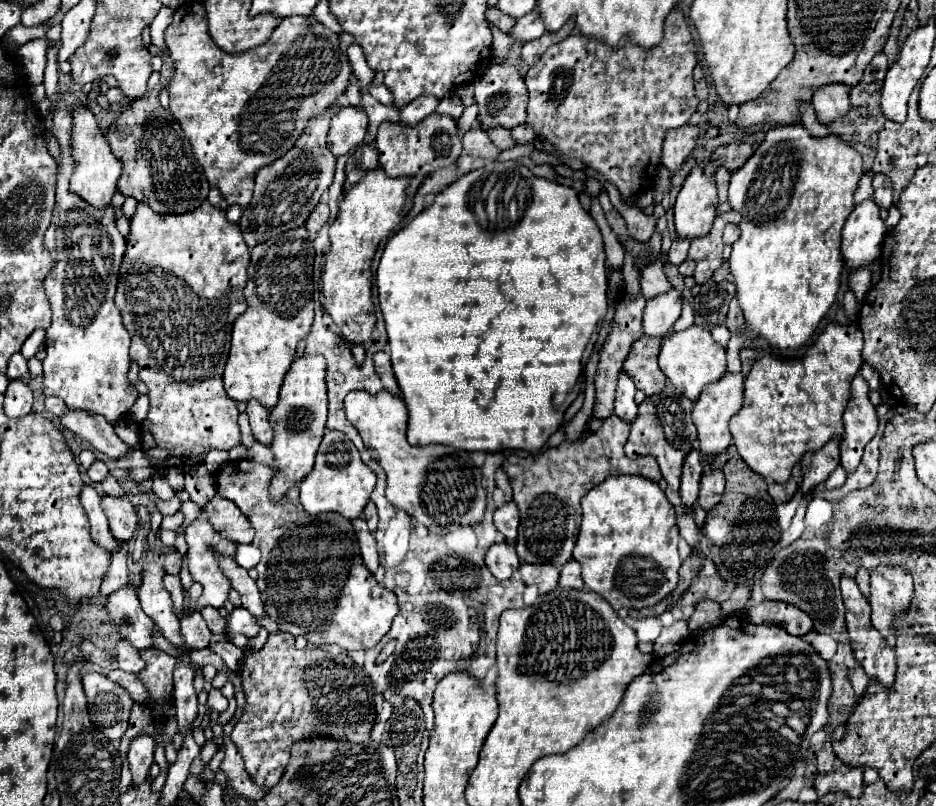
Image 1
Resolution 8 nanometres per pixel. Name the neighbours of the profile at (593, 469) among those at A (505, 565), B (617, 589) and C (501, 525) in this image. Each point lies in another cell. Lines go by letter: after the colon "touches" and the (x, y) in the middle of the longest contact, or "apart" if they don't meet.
A: touches (517, 554)
B: touches (596, 485)
C: touches (519, 520)

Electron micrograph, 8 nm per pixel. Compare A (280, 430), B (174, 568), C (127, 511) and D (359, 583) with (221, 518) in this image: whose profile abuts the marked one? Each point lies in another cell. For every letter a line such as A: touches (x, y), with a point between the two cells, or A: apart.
A: apart
B: apart
C: apart
D: touches (241, 511)

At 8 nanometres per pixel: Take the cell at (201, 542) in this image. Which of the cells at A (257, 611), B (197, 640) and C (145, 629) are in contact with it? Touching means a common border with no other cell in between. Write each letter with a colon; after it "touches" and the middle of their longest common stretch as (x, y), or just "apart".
A: touches (223, 571)
B: touches (191, 612)
C: apart

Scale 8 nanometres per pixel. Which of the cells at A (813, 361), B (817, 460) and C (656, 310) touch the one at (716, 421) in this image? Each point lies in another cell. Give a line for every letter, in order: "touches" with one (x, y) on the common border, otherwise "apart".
A: touches (737, 412)
B: apart
C: apart

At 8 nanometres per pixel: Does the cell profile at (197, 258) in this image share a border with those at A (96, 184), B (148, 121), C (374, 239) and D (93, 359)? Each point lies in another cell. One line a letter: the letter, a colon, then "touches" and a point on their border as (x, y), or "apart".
A: apart
B: touches (170, 213)
C: apart
D: touches (117, 306)

